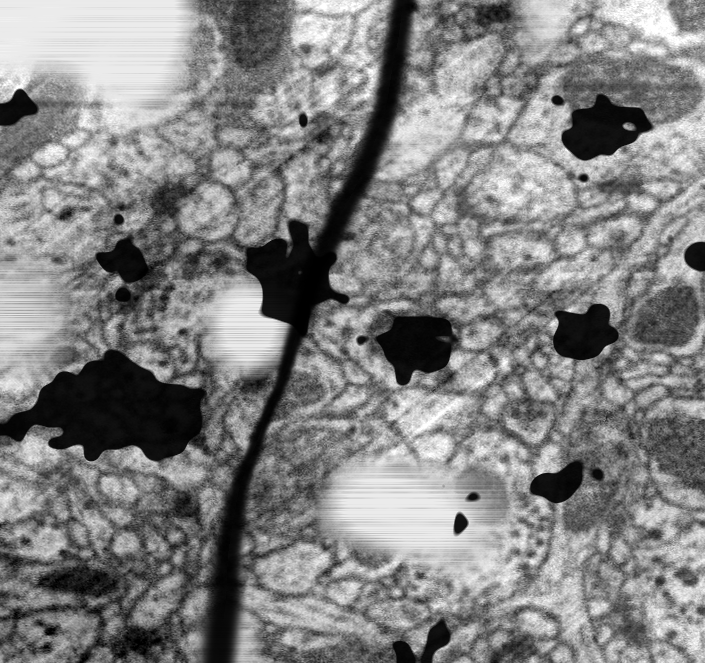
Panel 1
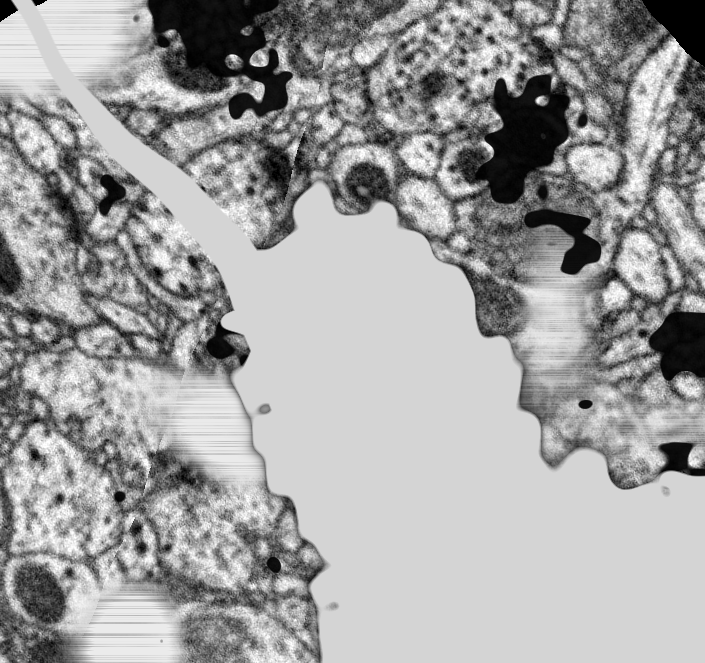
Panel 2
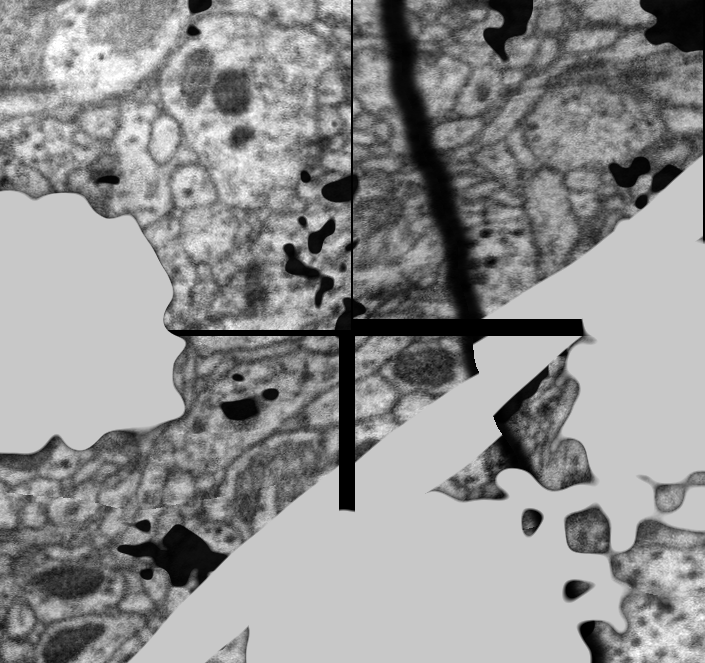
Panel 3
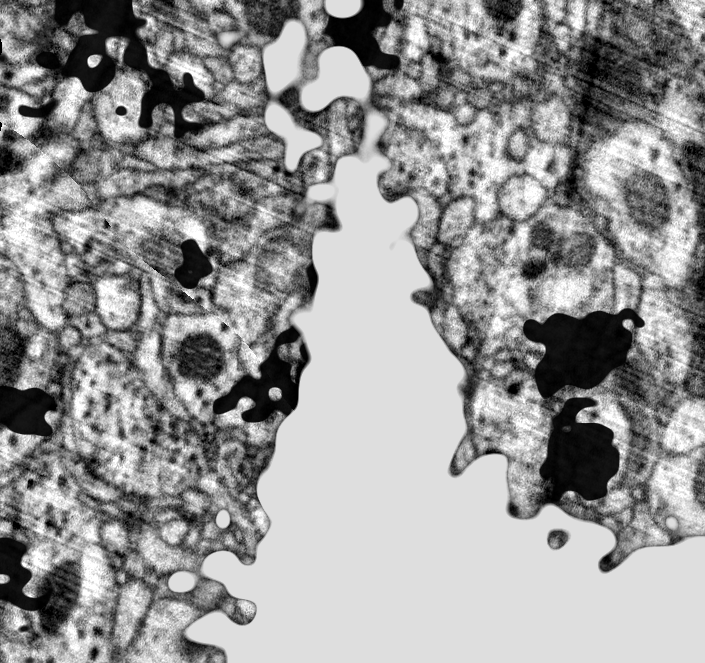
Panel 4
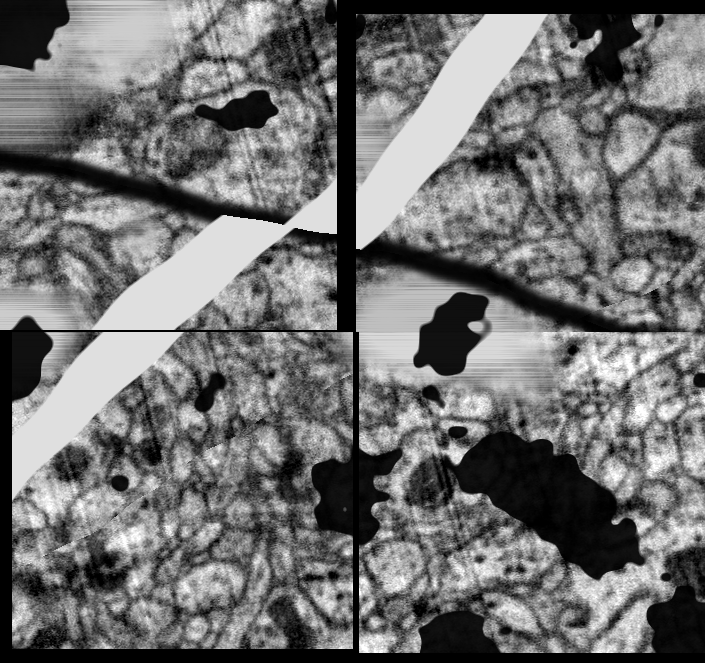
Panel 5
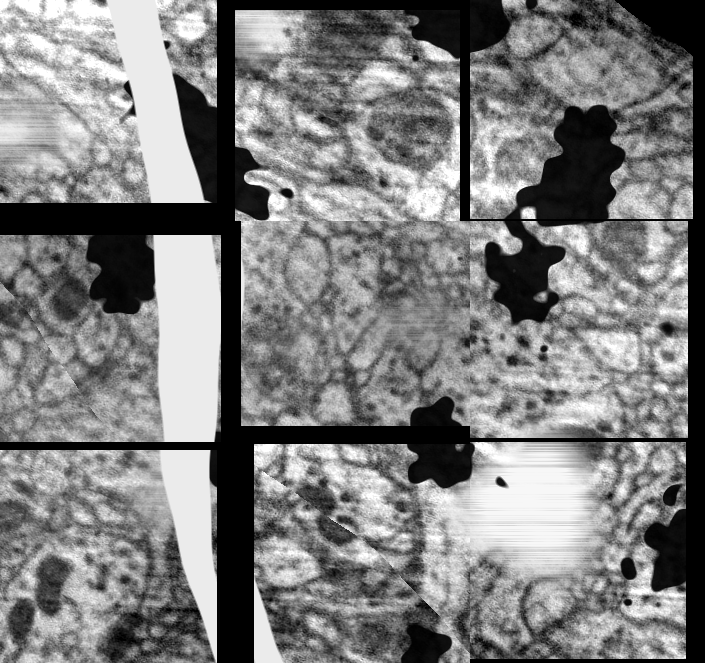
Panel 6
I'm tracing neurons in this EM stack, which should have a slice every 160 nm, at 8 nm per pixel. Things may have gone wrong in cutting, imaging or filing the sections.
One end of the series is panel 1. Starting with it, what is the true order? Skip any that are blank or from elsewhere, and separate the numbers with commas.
1, 2, 3, 4, 5, 6

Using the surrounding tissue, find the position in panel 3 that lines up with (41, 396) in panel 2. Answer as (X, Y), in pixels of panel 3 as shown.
(422, 44)

